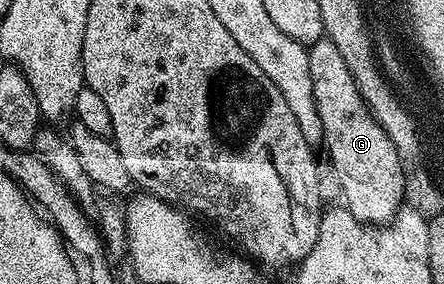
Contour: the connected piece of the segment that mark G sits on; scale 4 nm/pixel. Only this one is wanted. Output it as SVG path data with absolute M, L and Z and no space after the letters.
M329 38L318 39L310 44L307 56L309 57L309 77L313 77L313 97L317 105L317 113L321 117L323 138L327 155L331 158L331 167L339 178L339 187L343 190L342 202L348 211L353 213L363 223L382 225L390 223L395 218L396 211L404 206L404 191L406 179L403 176L401 157L397 157L397 149L393 141L381 129L381 125L371 115L370 109L365 105L357 85L353 81L353 73L349 73L349 65L345 65L345 57L341 57L337 45Z

